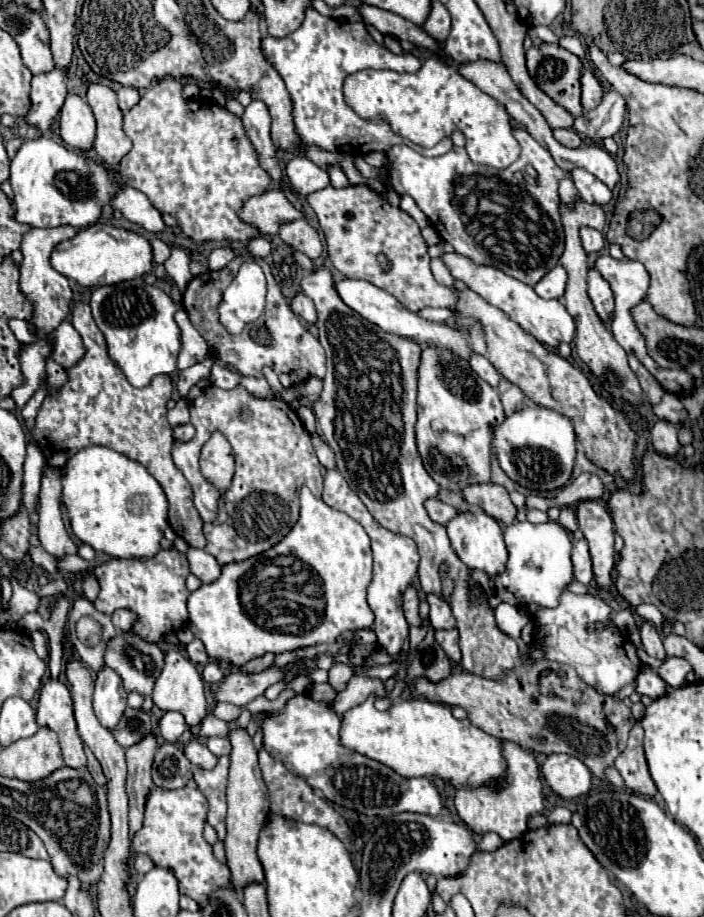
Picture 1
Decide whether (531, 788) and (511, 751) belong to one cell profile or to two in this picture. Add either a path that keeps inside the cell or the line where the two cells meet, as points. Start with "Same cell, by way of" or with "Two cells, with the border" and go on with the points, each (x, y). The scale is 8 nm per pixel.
Same cell, by way of (520, 774)

